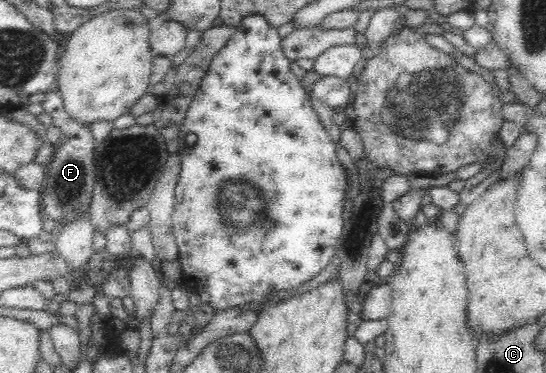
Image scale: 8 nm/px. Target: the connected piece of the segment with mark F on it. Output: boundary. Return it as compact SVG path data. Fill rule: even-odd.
M56 88L45 93L42 105L43 111L52 117L53 125L60 131L61 140L55 145L51 162L46 166L41 209L56 227L60 223L66 227L72 220L89 211L95 182L94 140L89 126L80 124L68 114L64 100Z

